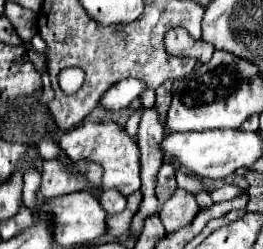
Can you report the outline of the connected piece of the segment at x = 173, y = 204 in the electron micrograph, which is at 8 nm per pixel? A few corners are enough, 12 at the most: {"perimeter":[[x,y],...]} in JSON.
{"perimeter":[[176,190],[160,210],[166,232],[194,220],[194,194]]}

